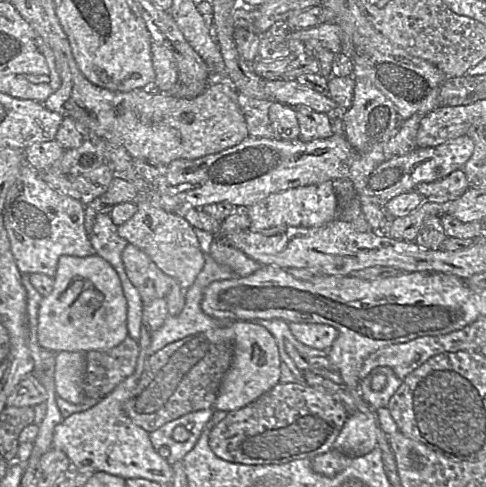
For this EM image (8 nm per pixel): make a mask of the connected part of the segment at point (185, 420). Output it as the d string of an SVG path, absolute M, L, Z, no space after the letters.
M212 407L191 412L151 432L150 439L154 448L158 451L162 446L169 447L167 462L170 465L182 461L195 446L214 410Z

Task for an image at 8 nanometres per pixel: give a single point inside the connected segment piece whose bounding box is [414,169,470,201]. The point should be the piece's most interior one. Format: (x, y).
(453, 186)

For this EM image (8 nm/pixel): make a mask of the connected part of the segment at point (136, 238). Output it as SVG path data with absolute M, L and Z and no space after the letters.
M149 200L137 204L135 215L118 227L118 235L144 251L165 274L173 277L178 285L188 289L206 262L196 229L183 217L153 205Z

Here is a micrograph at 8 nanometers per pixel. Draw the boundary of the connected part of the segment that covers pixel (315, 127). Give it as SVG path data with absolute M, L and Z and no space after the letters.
M295 107L300 127L300 138L305 141L331 137L336 131L329 114L308 107Z

